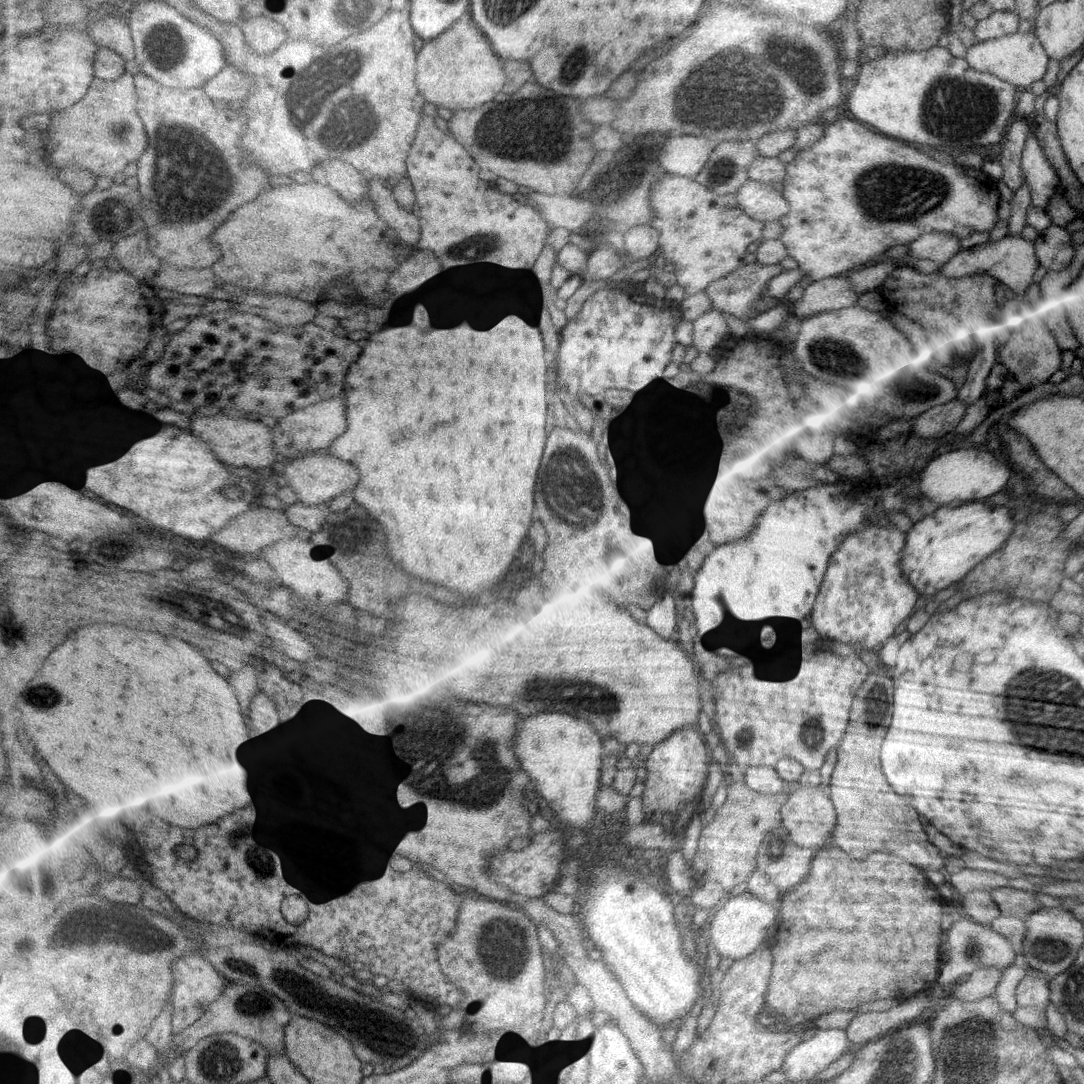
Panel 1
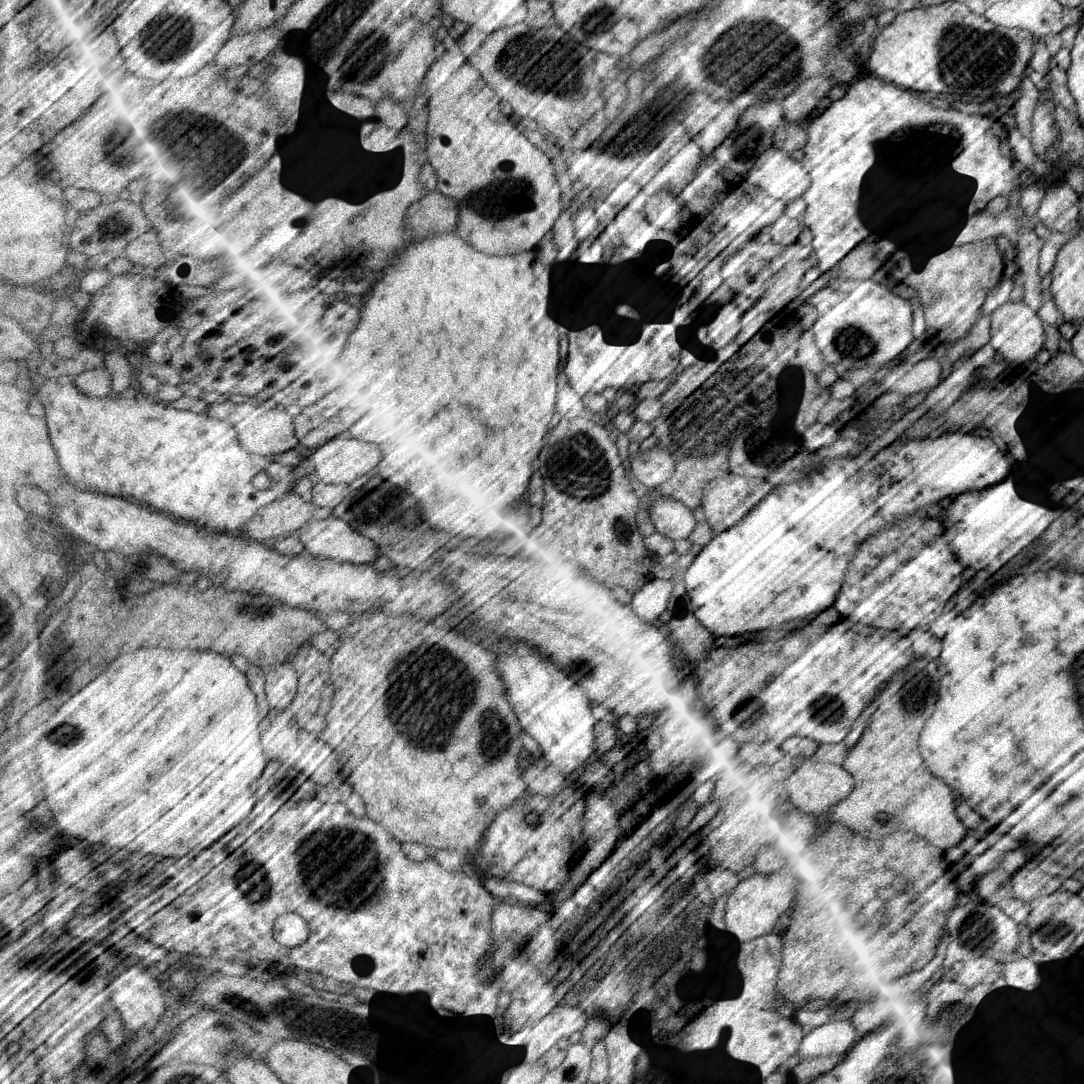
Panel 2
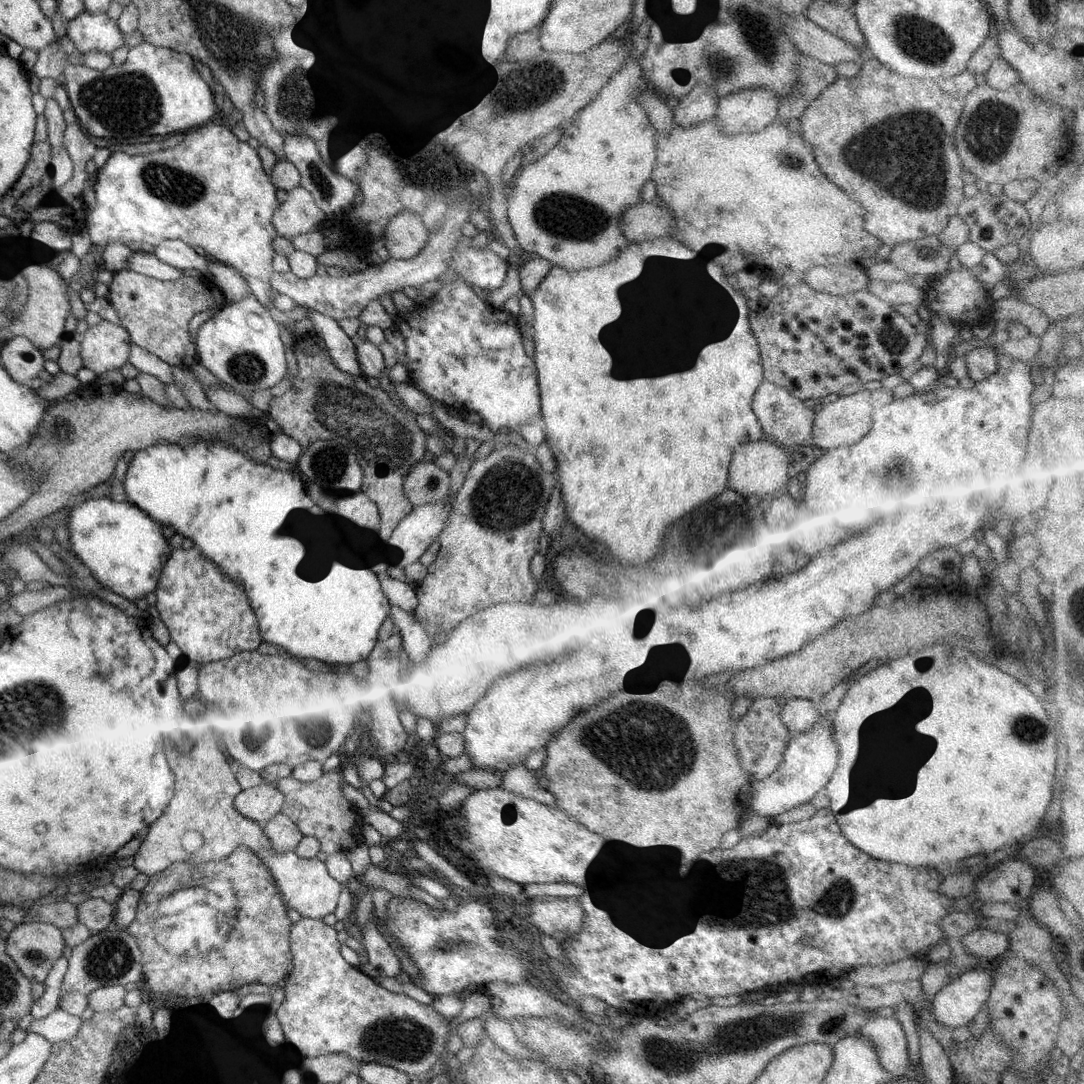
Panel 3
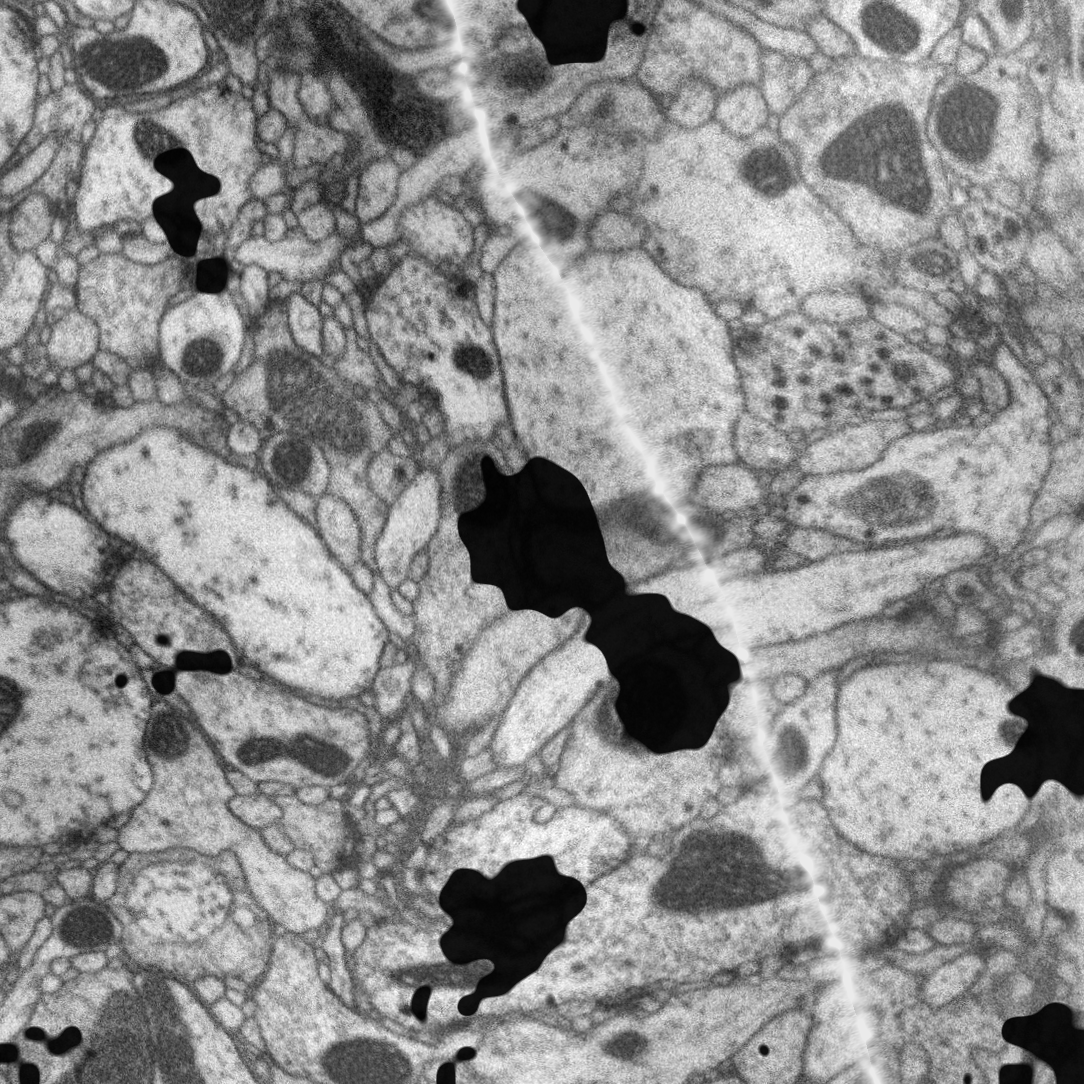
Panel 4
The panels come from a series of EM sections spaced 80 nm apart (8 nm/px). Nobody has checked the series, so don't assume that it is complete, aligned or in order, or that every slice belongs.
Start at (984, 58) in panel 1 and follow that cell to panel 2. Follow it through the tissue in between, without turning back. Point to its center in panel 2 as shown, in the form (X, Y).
(1042, 15)

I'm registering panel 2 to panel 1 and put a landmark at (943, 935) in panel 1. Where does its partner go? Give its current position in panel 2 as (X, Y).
(944, 916)

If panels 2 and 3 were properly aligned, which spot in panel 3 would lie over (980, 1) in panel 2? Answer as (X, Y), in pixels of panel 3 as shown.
(121, 45)

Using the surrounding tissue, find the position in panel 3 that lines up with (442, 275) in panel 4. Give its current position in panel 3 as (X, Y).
(479, 307)

